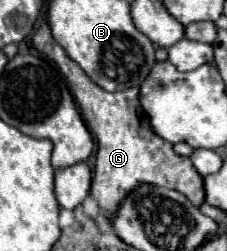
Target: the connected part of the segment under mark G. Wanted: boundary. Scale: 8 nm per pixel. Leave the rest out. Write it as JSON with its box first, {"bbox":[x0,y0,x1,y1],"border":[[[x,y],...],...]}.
{"bbox":[33,24,205,216],"border":[[[41,24],[33,34],[33,46],[49,56],[59,70],[63,72],[68,88],[81,110],[81,116],[87,128],[97,136],[97,158],[95,158],[95,174],[91,184],[91,196],[99,202],[99,208],[105,216],[113,216],[117,204],[139,184],[157,184],[171,190],[177,190],[189,198],[193,206],[201,206],[205,200],[203,178],[195,170],[189,158],[177,156],[173,152],[173,144],[159,138],[139,104],[139,88],[107,92],[81,70],[81,66],[67,56],[67,52],[53,40],[49,24]]]}

